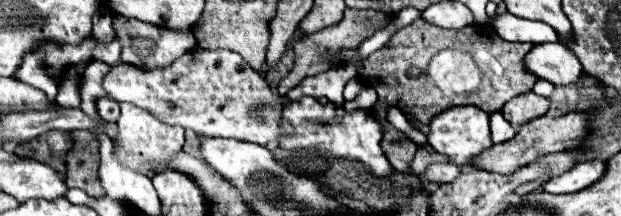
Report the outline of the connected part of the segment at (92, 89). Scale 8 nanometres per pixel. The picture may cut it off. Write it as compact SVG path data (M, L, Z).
M90 62L82 80L80 80L80 96L82 96L82 104L80 104L80 110L94 122L104 122L100 116L98 116L98 110L96 110L96 102L106 96L106 92L102 90L100 86L100 80L102 76L110 70L110 66L106 62Z

